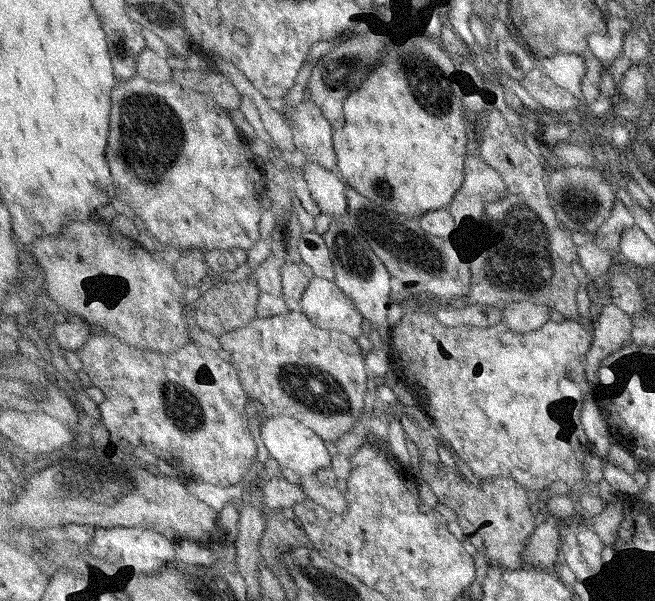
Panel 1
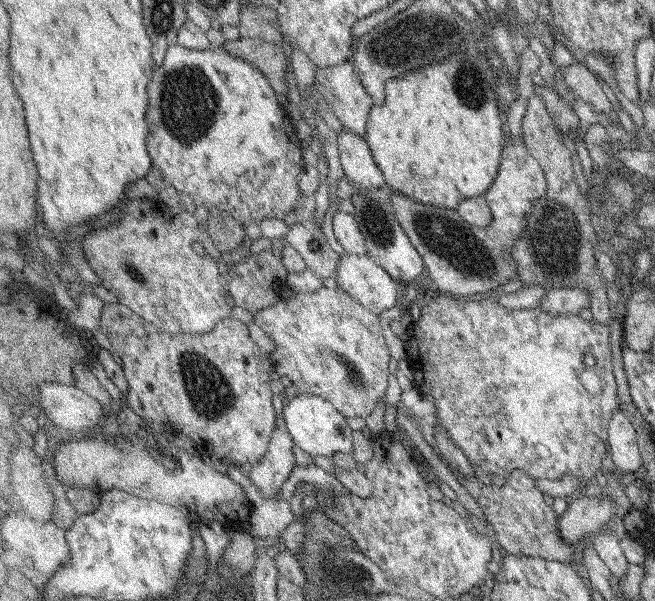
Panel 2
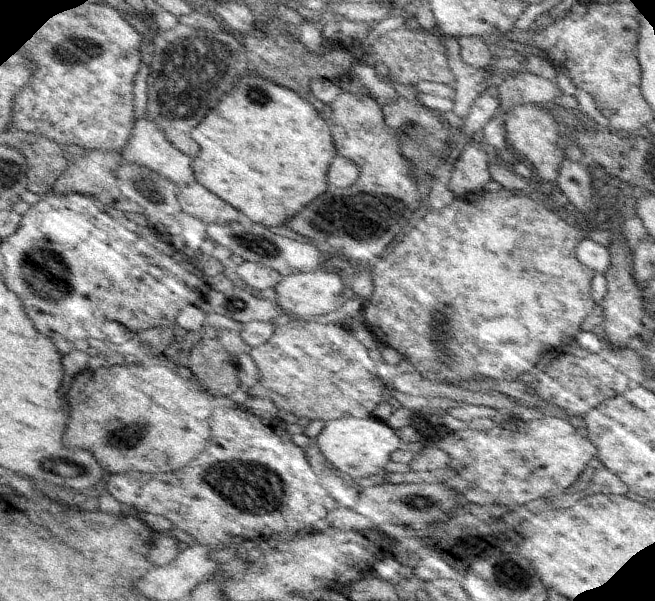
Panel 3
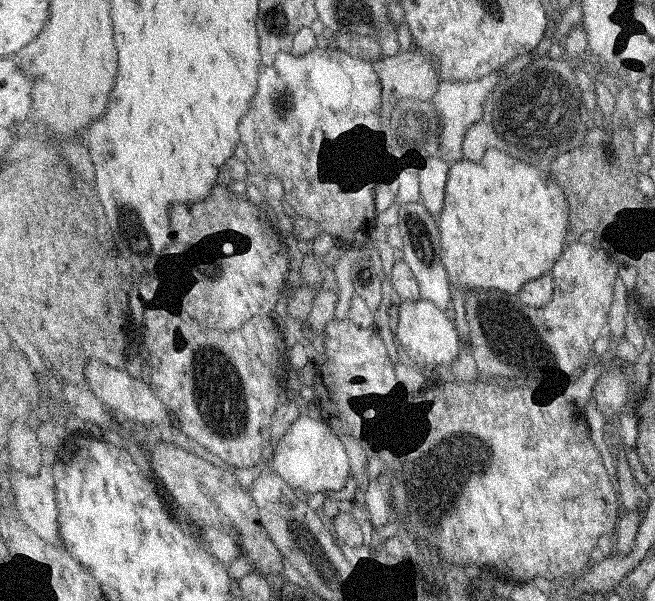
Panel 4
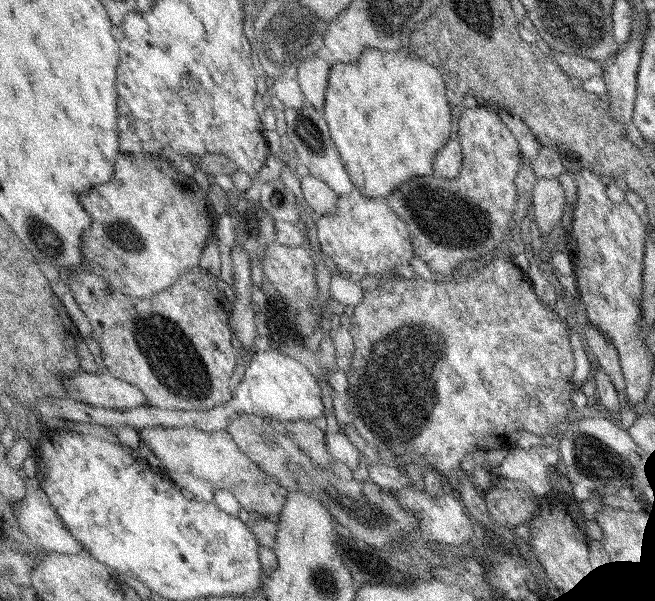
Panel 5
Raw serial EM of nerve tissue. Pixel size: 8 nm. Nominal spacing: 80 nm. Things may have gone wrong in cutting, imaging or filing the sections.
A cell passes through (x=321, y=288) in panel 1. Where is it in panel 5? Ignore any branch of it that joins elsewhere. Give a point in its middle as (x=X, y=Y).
(x=365, y=237)

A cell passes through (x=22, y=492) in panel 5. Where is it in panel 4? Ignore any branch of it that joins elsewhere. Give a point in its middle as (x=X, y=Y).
(x=26, y=455)

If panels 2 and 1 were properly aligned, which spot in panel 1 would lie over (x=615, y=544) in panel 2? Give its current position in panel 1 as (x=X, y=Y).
(x=600, y=547)

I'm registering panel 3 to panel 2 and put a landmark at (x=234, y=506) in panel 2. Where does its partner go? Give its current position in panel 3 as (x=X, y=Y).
(x=343, y=558)

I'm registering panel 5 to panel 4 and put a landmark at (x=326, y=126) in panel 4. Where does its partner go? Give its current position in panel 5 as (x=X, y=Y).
(x=194, y=69)

